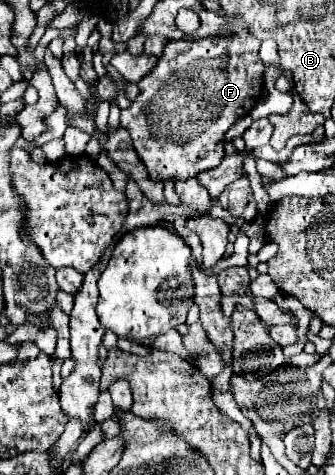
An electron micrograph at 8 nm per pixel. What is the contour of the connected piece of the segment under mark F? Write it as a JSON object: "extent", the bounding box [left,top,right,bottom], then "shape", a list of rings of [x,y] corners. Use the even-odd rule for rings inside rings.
{"extent":[120,19,264,181],"shape":[[[230,19],[228,29],[230,37],[218,41],[212,41],[212,37],[196,41],[168,41],[164,53],[158,57],[156,67],[138,83],[138,97],[132,101],[128,109],[122,111],[120,127],[128,129],[132,137],[132,147],[144,163],[148,177],[152,181],[184,181],[216,167],[224,157],[226,131],[240,117],[246,117],[260,101],[260,93],[264,91],[264,63],[258,57],[260,41],[254,35],[250,35],[246,25],[238,19]],[[216,59],[224,59],[224,71],[212,71],[212,61]]]}

